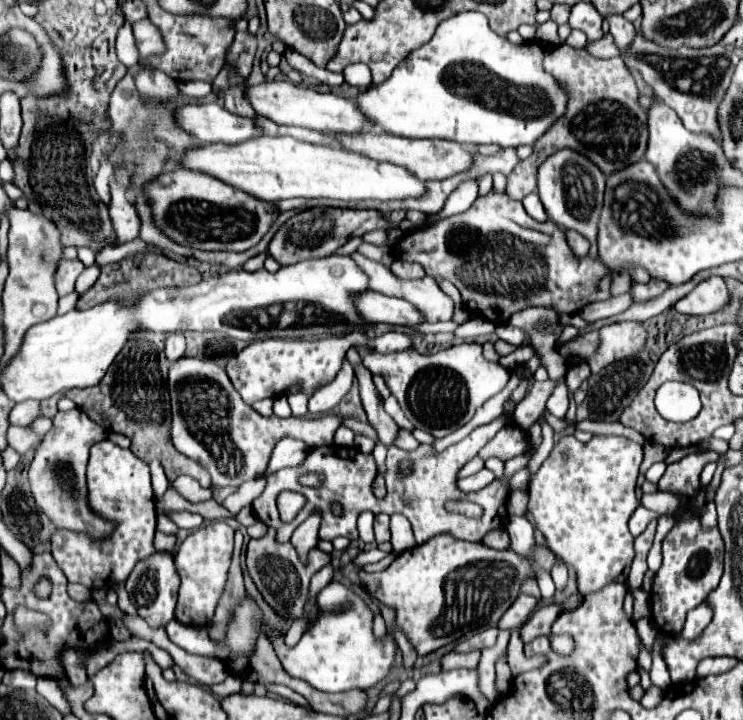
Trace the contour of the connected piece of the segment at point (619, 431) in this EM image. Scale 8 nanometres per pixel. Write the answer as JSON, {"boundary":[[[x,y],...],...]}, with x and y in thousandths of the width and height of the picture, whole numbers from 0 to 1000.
{"boundary":[[[779,585],[774,588],[774,596],[782,596],[782,599],[795,599],[801,604],[836,604],[836,607],[844,607],[860,618],[868,615],[868,610],[849,593],[841,593],[836,588],[812,588],[812,585]]]}

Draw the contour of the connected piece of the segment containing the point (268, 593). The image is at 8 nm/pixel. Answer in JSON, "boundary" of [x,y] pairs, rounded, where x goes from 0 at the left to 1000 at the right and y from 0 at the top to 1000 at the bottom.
{"boundary":[[[367,732],[359,738],[357,746],[338,749],[332,757],[332,793],[335,793],[335,801],[341,804],[343,815],[354,826],[357,838],[381,860],[400,863],[400,860],[413,857],[413,874],[421,871],[421,863],[429,860],[429,854],[432,854],[429,846],[421,846],[416,854],[410,851],[410,840],[416,835],[416,807],[443,779],[445,779],[445,774],[440,768],[435,768],[432,763],[419,763],[413,771],[413,782],[408,782],[402,776],[400,763],[392,754],[370,751]]]}

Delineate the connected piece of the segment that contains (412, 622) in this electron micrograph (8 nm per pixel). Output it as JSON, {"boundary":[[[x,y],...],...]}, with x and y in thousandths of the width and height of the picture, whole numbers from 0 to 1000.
{"boundary":[[[588,743],[567,760],[542,765],[524,790],[513,796],[486,793],[483,801],[499,826],[534,849],[534,865],[548,879],[559,904],[577,910],[599,896],[615,893],[631,879],[669,871],[682,843],[696,832],[707,801],[723,788],[742,793],[744,779],[747,771],[731,760],[723,760],[720,785],[715,785],[688,763],[669,765],[650,754]]]}

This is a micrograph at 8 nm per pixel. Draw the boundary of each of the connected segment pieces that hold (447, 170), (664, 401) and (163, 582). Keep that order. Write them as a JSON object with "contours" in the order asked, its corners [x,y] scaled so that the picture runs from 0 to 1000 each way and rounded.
{"contours":[[[[486,185],[486,188],[451,188],[462,204],[470,210],[480,210],[486,215],[494,215],[505,224],[524,224],[532,229],[542,229],[564,249],[569,251],[594,251],[602,246],[610,246],[615,240],[626,240],[637,235],[639,221],[620,199],[607,199],[599,193],[548,193],[548,190],[534,190],[534,188],[521,188],[521,185]]],[[[914,529],[892,532],[884,540],[882,557],[887,576],[908,588],[925,588],[935,582],[935,576],[941,576],[943,571],[941,543],[927,532],[914,532]]],[[[214,768],[203,776],[192,776],[182,785],[179,796],[168,807],[168,818],[176,829],[176,838],[184,840],[187,857],[192,857],[203,871],[219,871],[225,868],[236,854],[236,838],[238,838],[238,818],[241,818],[241,801],[233,785],[230,768]]]]}

